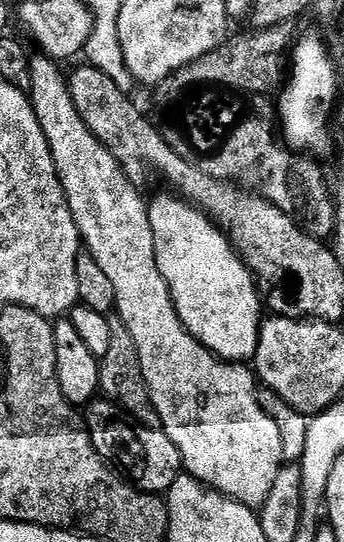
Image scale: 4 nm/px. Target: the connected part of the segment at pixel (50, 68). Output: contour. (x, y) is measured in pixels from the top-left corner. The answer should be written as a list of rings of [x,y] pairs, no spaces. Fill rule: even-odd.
[[[50,58],[42,59],[30,61],[29,99],[51,147],[53,162],[75,215],[82,243],[101,266],[101,270],[105,270],[105,278],[113,282],[114,311],[119,312],[127,327],[124,328],[126,335],[135,344],[145,392],[148,397],[151,395],[151,404],[163,423],[160,424],[161,430],[181,454],[186,475],[230,500],[241,502],[244,508],[262,509],[285,461],[281,430],[259,404],[256,373],[246,363],[220,360],[195,335],[187,331],[175,309],[171,291],[163,277],[163,269],[155,257],[153,230],[147,213],[149,204],[146,199],[143,201],[144,193],[131,183],[114,154],[82,120],[68,92],[68,77],[59,69],[62,67]]]

